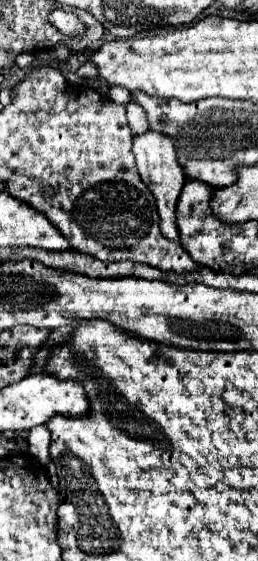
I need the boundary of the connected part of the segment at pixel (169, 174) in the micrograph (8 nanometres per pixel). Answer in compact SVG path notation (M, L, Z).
M149 130L133 140L133 154L137 160L137 170L139 170L141 180L147 184L147 188L151 190L151 194L157 200L159 228L161 228L163 236L167 236L169 240L179 240L179 230L175 224L175 206L177 206L177 198L181 194L181 188L185 184L185 174L177 162L177 154L175 154L171 138Z

